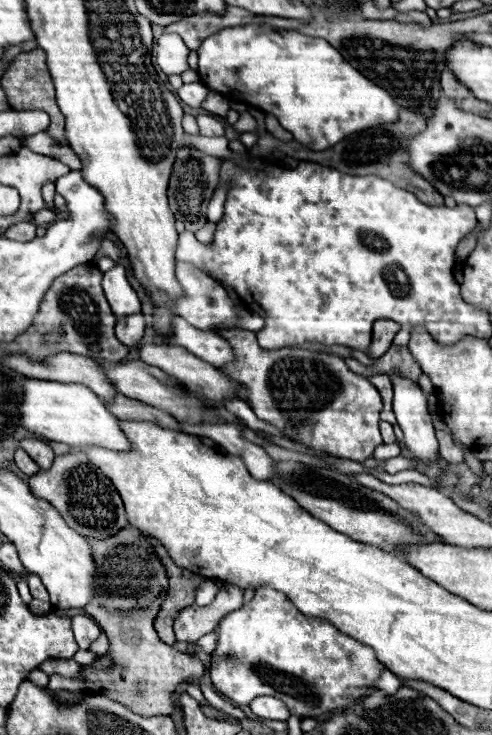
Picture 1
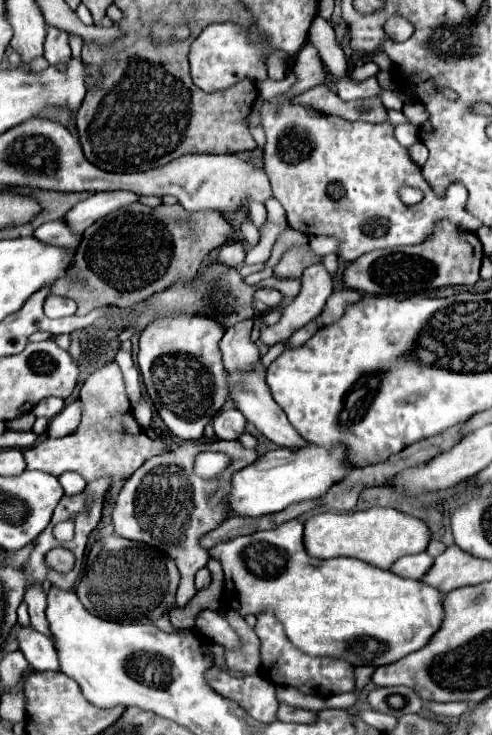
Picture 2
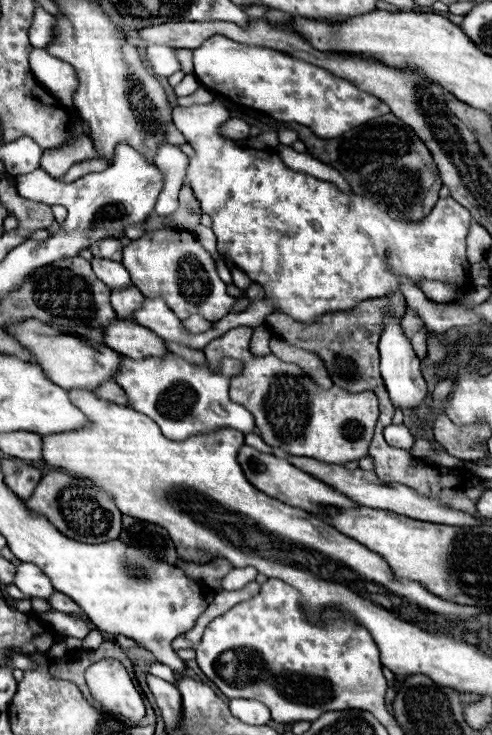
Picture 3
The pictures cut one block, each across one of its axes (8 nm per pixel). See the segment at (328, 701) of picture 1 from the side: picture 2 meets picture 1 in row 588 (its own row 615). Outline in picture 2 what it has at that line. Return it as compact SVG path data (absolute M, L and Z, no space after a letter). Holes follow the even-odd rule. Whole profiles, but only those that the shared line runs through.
M262 612L258 614L258 622L254 626L254 632L260 638L260 674L262 676L272 676L274 684L280 686L294 686L304 694L328 698L332 694L342 694L354 690L354 666L336 660L336 658L318 658L318 656L306 656L300 652L284 634L282 622L272 614L272 612Z

